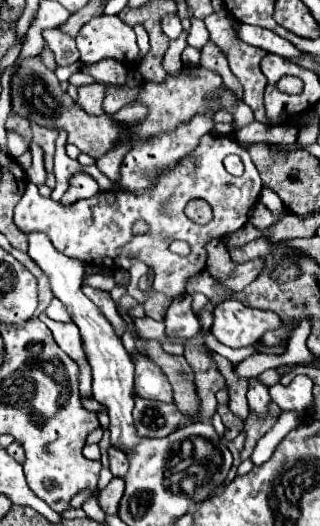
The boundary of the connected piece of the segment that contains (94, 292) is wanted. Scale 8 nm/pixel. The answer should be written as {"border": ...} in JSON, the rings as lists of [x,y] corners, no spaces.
{"border":[[[82,285],[82,289],[84,289],[84,293],[90,297],[90,301],[94,301],[94,303],[102,309],[102,313],[106,313],[106,317],[108,317],[108,319],[110,319],[110,323],[114,325],[116,333],[118,333],[118,335],[122,335],[122,333],[124,333],[124,329],[126,329],[126,323],[124,323],[124,321],[122,321],[122,317],[118,315],[116,305],[114,305],[114,301],[112,301],[110,293],[108,293],[108,291],[94,289],[94,287],[90,287],[90,285]]]}

